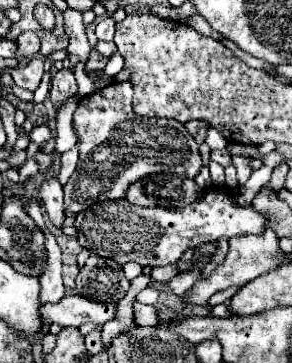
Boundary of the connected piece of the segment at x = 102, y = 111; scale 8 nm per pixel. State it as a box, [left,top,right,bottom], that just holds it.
[63,83,201,213]

